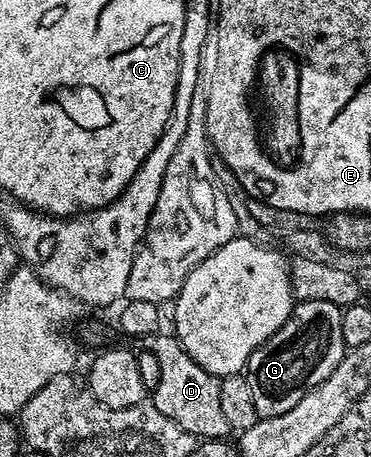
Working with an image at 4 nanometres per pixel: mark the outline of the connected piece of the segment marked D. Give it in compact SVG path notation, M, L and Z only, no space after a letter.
M160 331L142 338L142 348L153 351L157 363L161 363L161 379L153 390L153 404L161 415L173 419L177 427L189 431L196 439L217 441L232 432L221 408L220 378L213 376L201 363L187 354L178 337L170 332Z

